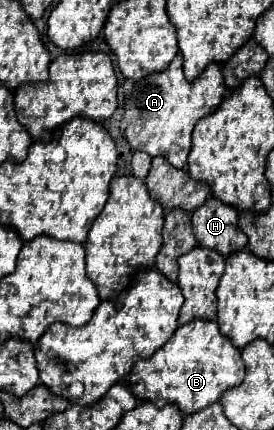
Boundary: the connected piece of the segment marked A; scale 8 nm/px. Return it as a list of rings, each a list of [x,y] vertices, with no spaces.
[[[177,54],[165,72],[151,74],[133,86],[123,114],[127,122],[127,140],[135,150],[143,150],[151,158],[165,156],[175,168],[185,168],[195,124],[207,114],[215,112],[225,94],[227,88],[223,84],[219,64],[209,64],[195,82],[189,82],[183,74],[181,54]]]

